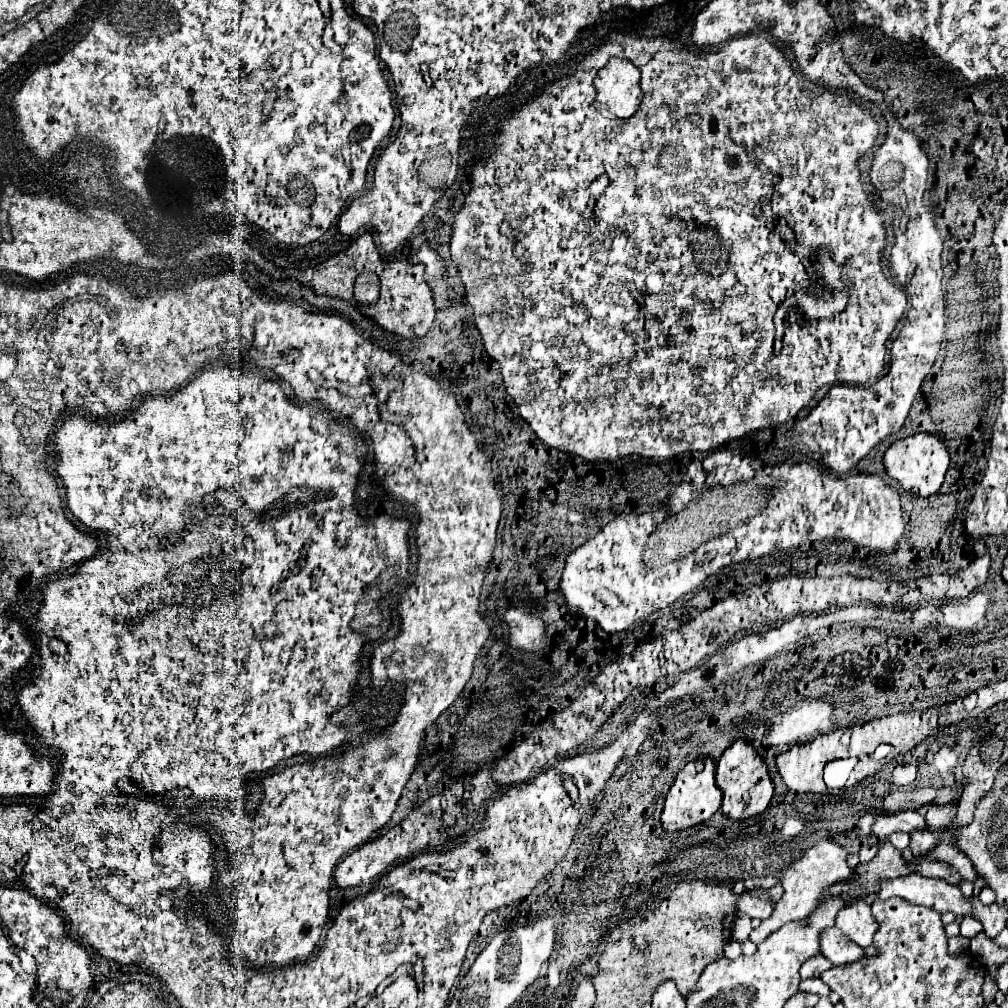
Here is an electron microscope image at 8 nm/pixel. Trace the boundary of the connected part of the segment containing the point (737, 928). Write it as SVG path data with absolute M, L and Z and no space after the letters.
M738 912L737 916L732 927L732 938L738 942L743 942L748 939L753 929L751 918L743 912Z

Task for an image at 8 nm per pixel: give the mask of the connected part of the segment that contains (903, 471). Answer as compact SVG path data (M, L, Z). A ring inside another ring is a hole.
M915 434L905 440L893 442L883 456L883 466L885 466L885 472L889 474L889 478L897 480L905 492L909 490L914 495L929 498L943 484L943 476L949 468L949 454L947 454L945 444L937 436Z

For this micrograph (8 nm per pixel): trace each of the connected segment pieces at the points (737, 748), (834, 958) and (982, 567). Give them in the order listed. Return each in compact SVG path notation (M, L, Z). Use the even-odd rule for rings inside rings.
M745 740L733 742L723 752L717 764L717 788L723 792L721 810L729 820L747 820L759 816L769 806L773 796L773 782L767 774L767 766Z
M837 928L823 932L821 954L825 958L829 958L833 962L833 966L853 964L853 962L859 962L861 958L865 958L863 948L859 948L857 944L851 944L851 940L847 940L847 936L843 936L843 932L839 932Z
M987 554L979 556L979 558L973 558L969 568L963 570L963 576L975 576L975 580L983 580L983 576L987 576L987 570L989 570L991 564L991 557L989 555L989 564L987 564Z

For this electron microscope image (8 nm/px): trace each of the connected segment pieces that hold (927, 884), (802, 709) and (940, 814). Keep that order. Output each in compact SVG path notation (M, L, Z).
M907 874L895 878L893 882L883 882L879 888L879 898L887 900L899 896L911 904L921 904L927 908L943 912L953 912L955 916L973 916L973 902L965 898L955 884L947 884L943 878L925 878L919 874Z
M801 700L785 714L781 714L779 722L771 722L765 742L769 748L773 746L795 746L807 744L819 735L827 734L835 729L830 721L833 712L830 700Z
M949 802L945 806L931 804L931 806L927 806L925 822L929 824L931 830L941 830L947 824L951 824L951 820L955 818L955 812L957 812L957 802Z

